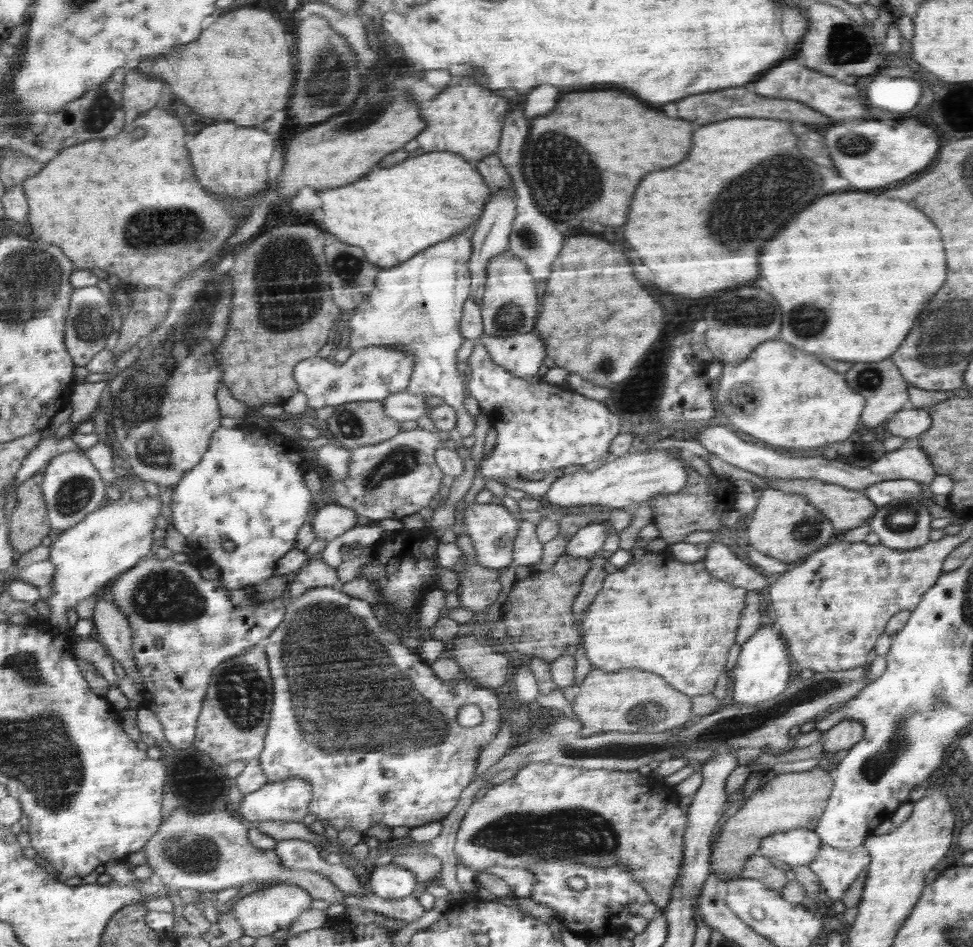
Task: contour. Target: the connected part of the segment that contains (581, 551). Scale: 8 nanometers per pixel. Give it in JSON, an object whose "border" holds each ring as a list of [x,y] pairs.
{"border":[[[591,523],[581,528],[572,538],[569,538],[564,553],[575,558],[592,557],[594,554],[602,553],[608,530],[603,527],[603,523]]]}

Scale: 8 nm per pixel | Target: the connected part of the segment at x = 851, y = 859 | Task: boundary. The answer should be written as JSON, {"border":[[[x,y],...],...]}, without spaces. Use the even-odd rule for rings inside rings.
{"border":[[[822,843],[815,859],[807,865],[818,876],[827,897],[834,902],[842,899],[848,886],[869,868],[871,860],[864,844],[861,848],[843,851]]]}

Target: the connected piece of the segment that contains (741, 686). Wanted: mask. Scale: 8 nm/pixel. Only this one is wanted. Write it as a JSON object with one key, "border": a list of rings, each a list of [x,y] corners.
{"border":[[[771,620],[771,624],[762,626],[756,631],[745,644],[742,645],[742,651],[736,665],[734,666],[734,694],[732,700],[734,705],[754,705],[761,702],[769,701],[771,698],[781,695],[790,684],[790,661],[785,645],[782,643],[782,630],[780,626],[774,624],[774,620]]]}

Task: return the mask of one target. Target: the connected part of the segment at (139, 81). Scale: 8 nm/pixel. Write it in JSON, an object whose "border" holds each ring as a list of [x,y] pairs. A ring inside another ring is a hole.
{"border":[[[132,70],[126,79],[124,90],[124,108],[130,114],[128,120],[140,118],[144,112],[158,106],[162,94],[164,94],[166,82],[164,80],[152,80],[144,74],[138,74]]]}

